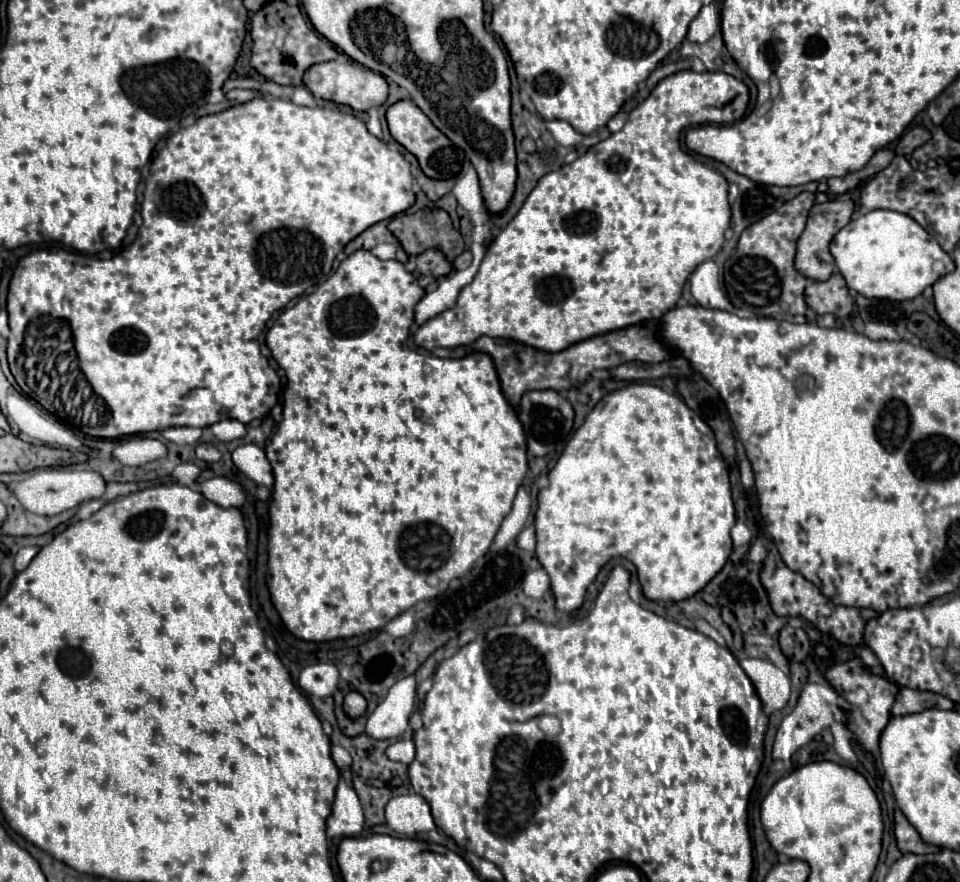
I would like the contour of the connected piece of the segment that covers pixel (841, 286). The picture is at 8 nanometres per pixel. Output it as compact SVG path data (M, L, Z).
M833 273L827 281L813 281L805 289L805 301L817 315L833 313L843 319L853 311L853 297L841 273Z

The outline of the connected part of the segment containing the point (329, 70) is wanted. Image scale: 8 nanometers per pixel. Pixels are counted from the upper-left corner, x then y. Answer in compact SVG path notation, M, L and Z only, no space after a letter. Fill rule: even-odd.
M327 61L327 63L317 63L305 71L303 83L307 89L321 99L335 101L339 105L347 105L355 111L367 111L371 107L379 107L387 99L387 81L383 75L365 69L357 61Z

